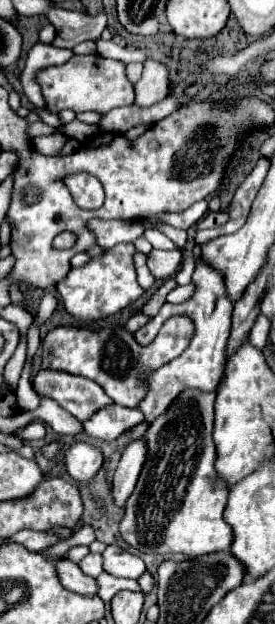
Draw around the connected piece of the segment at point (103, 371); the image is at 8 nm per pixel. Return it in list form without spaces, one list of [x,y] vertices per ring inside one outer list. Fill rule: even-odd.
[[[173,316],[164,323],[152,344],[140,346],[134,340],[134,334],[124,326],[100,330],[90,330],[82,326],[56,326],[46,334],[42,342],[42,364],[54,370],[66,370],[68,374],[90,378],[96,384],[100,384],[116,404],[134,408],[136,402],[142,400],[146,394],[146,370],[154,370],[170,362],[170,358],[182,354],[182,350],[190,344],[192,332],[194,326],[186,316]]]

